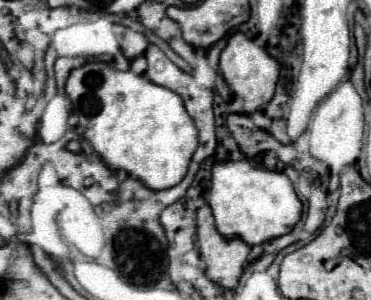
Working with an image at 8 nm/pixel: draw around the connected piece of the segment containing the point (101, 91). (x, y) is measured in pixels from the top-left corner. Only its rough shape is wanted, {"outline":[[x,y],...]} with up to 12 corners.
{"outline":[[111,63],[71,71],[109,169],[175,187],[197,149],[177,93]]}

